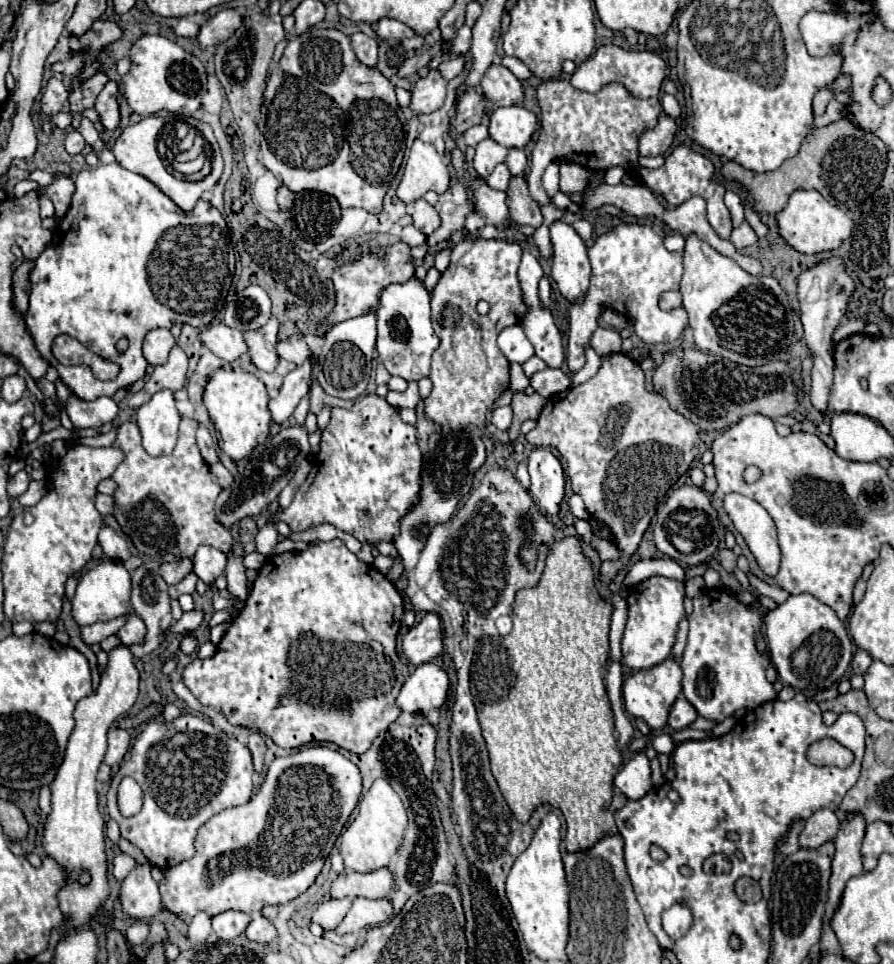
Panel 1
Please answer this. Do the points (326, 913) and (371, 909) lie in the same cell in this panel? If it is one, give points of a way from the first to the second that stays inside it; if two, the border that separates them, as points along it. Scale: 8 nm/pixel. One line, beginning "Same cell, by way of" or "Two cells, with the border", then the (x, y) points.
Two cells, with the border (335, 931), (351, 909), (353, 900)

